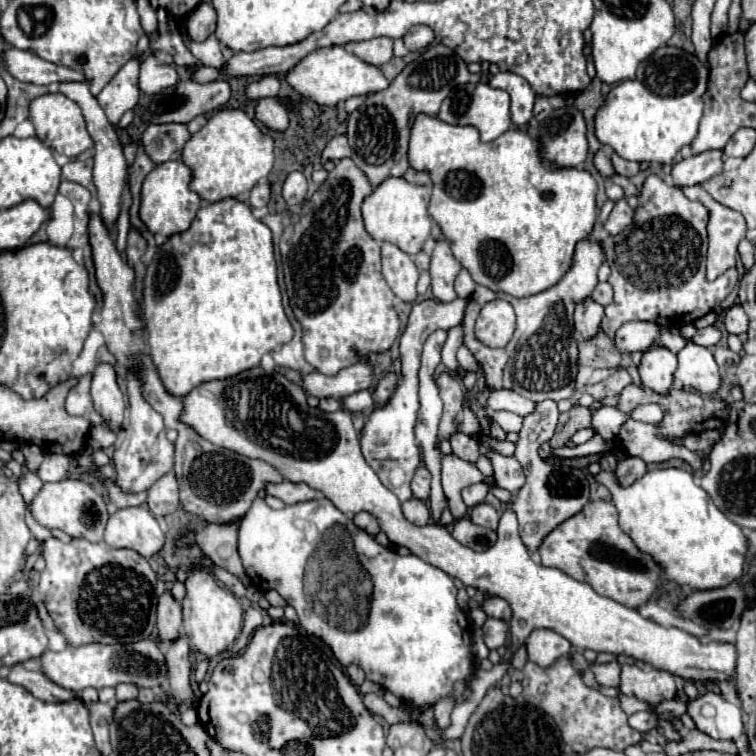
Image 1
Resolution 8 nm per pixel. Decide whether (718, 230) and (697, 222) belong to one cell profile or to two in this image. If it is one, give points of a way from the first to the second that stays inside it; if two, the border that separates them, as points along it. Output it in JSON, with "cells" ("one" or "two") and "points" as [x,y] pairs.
{"cells":"two","points":[[682,189],[683,193],[690,200],[701,202],[709,209],[706,280],[717,280],[729,269],[735,268]]}

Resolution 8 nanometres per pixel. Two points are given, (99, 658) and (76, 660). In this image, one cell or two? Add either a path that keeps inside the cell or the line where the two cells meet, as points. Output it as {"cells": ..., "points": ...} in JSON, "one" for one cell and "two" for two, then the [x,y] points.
{"cells":"one","points":[[88,660]]}

